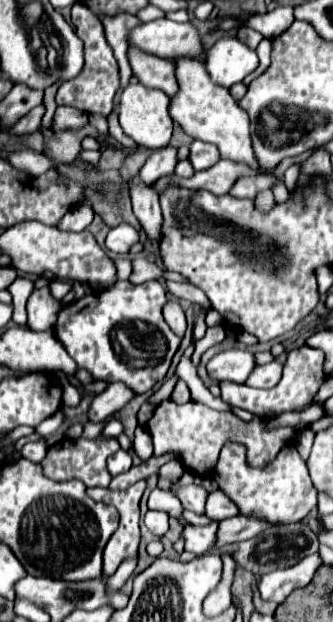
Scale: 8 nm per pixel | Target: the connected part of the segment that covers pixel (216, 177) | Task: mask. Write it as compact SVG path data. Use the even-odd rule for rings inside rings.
M220 160L218 164L214 164L208 170L194 172L194 176L190 176L190 178L180 178L176 174L164 176L158 182L154 182L152 188L156 194L162 194L168 188L178 186L178 188L188 188L188 190L208 190L208 192L220 196L220 194L226 194L226 190L230 190L230 186L234 184L234 178L242 178L242 174L262 174L262 172L266 172L266 170L264 168L246 170L244 166L238 166L234 162Z

